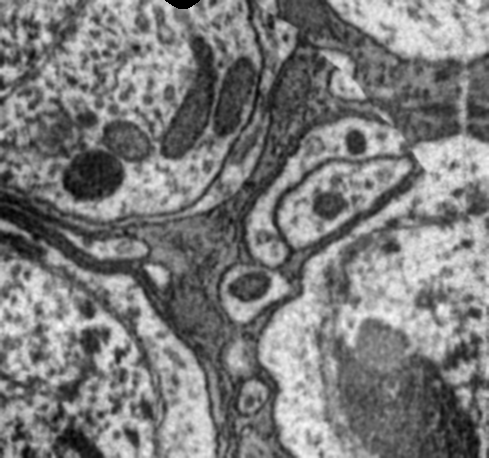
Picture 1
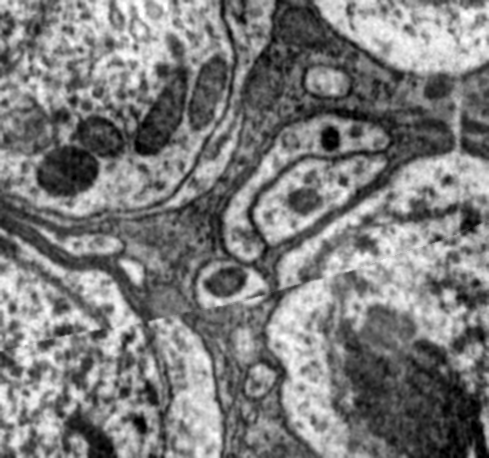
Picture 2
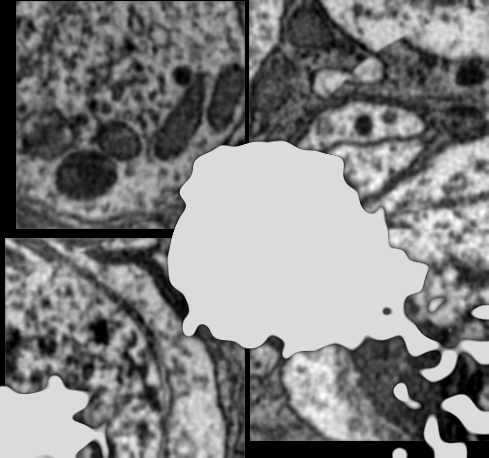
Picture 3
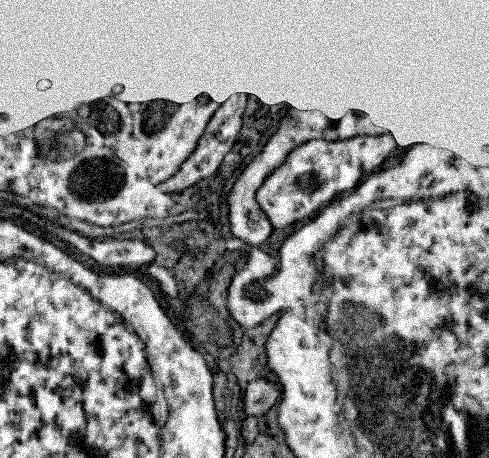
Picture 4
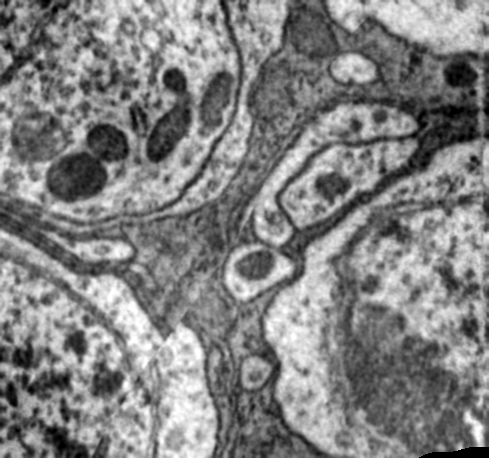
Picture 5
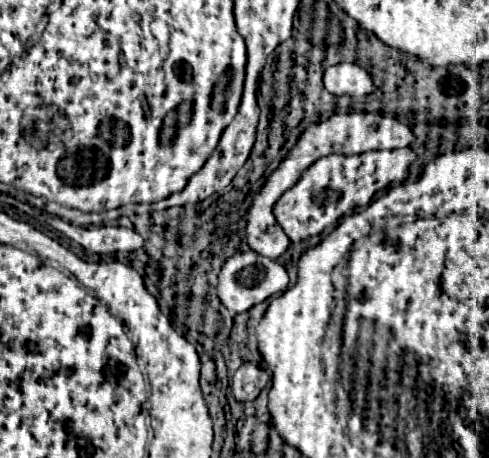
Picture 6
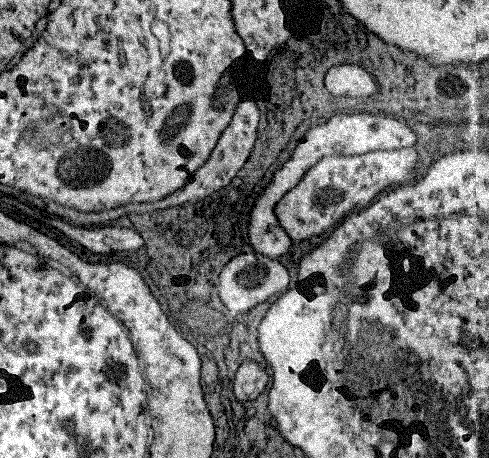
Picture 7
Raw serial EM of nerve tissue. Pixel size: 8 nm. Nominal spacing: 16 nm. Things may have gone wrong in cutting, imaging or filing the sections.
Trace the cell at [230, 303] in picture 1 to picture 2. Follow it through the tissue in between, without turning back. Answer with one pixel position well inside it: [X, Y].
[223, 285]

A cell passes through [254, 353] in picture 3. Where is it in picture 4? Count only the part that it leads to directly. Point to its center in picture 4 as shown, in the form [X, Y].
[261, 394]

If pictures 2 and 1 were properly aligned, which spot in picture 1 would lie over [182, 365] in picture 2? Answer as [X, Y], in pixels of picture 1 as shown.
[176, 380]

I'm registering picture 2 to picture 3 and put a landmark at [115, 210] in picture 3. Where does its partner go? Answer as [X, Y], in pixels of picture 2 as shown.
[96, 206]

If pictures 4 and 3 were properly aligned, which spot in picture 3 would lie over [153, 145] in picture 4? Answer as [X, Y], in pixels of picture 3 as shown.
[169, 167]

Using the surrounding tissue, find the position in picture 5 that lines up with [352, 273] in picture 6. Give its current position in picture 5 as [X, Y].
[359, 262]

